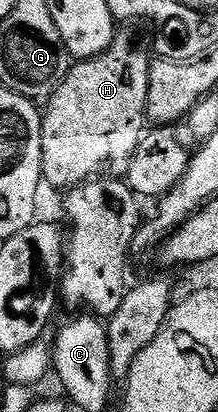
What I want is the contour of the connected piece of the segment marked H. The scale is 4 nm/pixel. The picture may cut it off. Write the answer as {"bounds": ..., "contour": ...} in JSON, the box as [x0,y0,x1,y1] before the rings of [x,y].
{"bounds":[41,30,151,189],"contour":[[[114,30],[111,45],[103,53],[90,59],[74,62],[59,89],[47,101],[41,121],[43,161],[41,173],[46,184],[72,189],[98,177],[121,177],[135,157],[141,136],[146,134],[147,89],[151,55],[145,52],[141,39],[133,31]]]}

